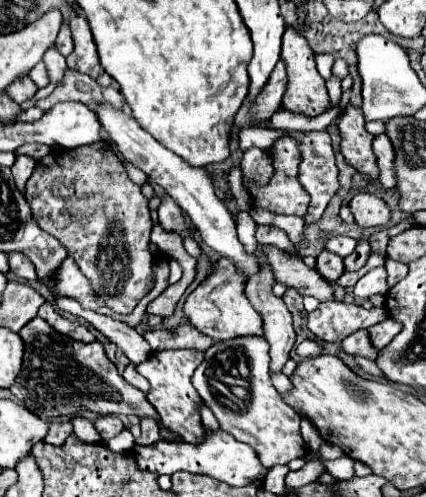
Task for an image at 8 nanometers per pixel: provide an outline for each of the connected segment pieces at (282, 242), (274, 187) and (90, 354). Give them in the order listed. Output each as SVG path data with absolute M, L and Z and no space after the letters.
M259 224L257 230L255 230L255 238L257 238L259 244L273 244L273 246L277 246L281 250L287 250L289 254L295 254L297 256L295 248L289 242L287 232L283 232L277 226L263 226L263 224Z
M281 136L269 148L269 156L271 156L275 174L271 176L271 180L267 184L257 184L257 182L243 180L243 188L251 196L251 208L265 208L265 210L269 210L273 214L305 216L307 214L307 206L309 206L309 194L307 194L307 190L297 180L297 172L299 172L299 164L301 164L299 142L295 138L291 138L291 136Z
M33 318L19 336L25 342L23 370L15 384L9 388L21 404L41 416L51 420L57 416L75 414L81 408L99 412L99 414L135 414L139 418L151 416L159 422L155 408L149 404L143 392L129 386L119 374L115 364L105 356L103 344L99 340L85 344L65 334L59 334L43 318Z

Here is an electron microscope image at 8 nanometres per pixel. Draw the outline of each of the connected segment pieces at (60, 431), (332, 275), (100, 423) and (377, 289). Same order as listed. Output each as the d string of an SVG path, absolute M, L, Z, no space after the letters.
M49 422L49 432L45 436L45 442L53 444L53 446L61 446L61 444L65 444L69 434L71 434L69 422Z
M323 250L317 256L317 272L327 280L327 282L335 282L341 274L343 274L343 258L339 258L337 254L331 254L329 250Z
M101 416L97 422L95 422L95 428L99 430L103 442L117 436L121 430L125 430L123 422L117 418L117 416Z
M383 266L369 270L369 272L355 284L355 290L353 290L355 296L359 296L359 298L369 298L369 296L373 296L373 294L387 294L387 282L385 282L385 278L387 278L387 272L385 272Z

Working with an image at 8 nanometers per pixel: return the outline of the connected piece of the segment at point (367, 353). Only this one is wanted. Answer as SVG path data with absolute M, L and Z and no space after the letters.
M367 330L353 332L351 336L347 336L341 342L341 346L343 346L343 350L347 354L359 354L359 356L365 356L365 358L371 358L371 360L377 358L377 350L375 350L375 346L371 346L371 340L369 340L369 332Z

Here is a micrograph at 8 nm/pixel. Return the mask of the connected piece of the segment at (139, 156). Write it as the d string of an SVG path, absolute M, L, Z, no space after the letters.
M99 106L97 110L99 122L101 126L107 130L109 138L115 142L115 148L119 150L119 154L123 158L127 158L131 164L135 164L137 168L141 168L149 178L153 178L163 190L167 190L167 194L179 204L179 208L187 214L187 218L191 220L191 224L197 228L197 232L201 234L203 242L215 250L217 254L229 258L231 262L235 262L235 268L245 276L245 282L249 282L259 270L261 270L261 262L257 254L249 254L245 250L245 246L239 242L237 238L237 228L235 228L235 220L233 214L227 210L225 202L221 202L215 196L213 184L209 174L203 168L193 168L187 162L183 162L183 158L179 158L175 152L167 150L163 144L159 144L149 132L145 132L135 118L111 108L111 106Z

